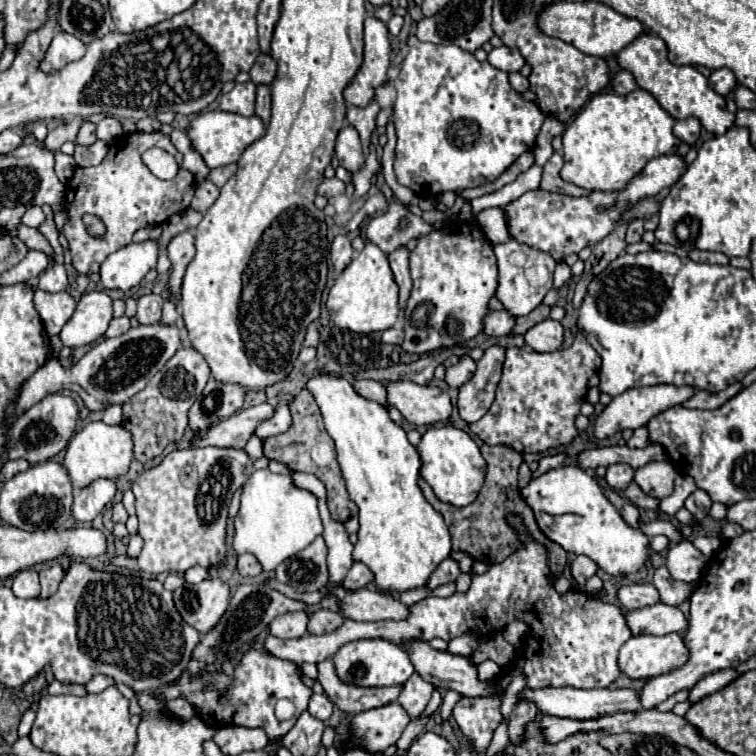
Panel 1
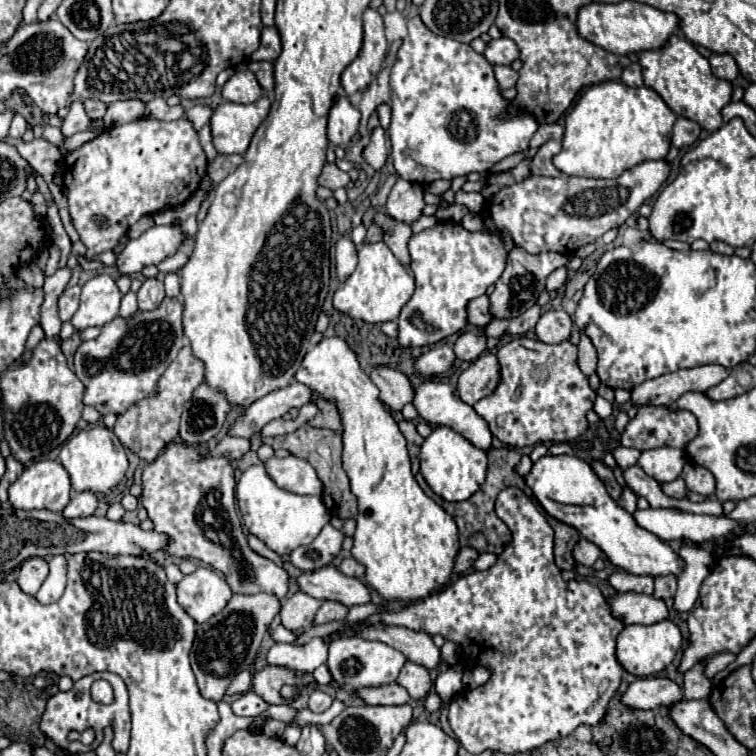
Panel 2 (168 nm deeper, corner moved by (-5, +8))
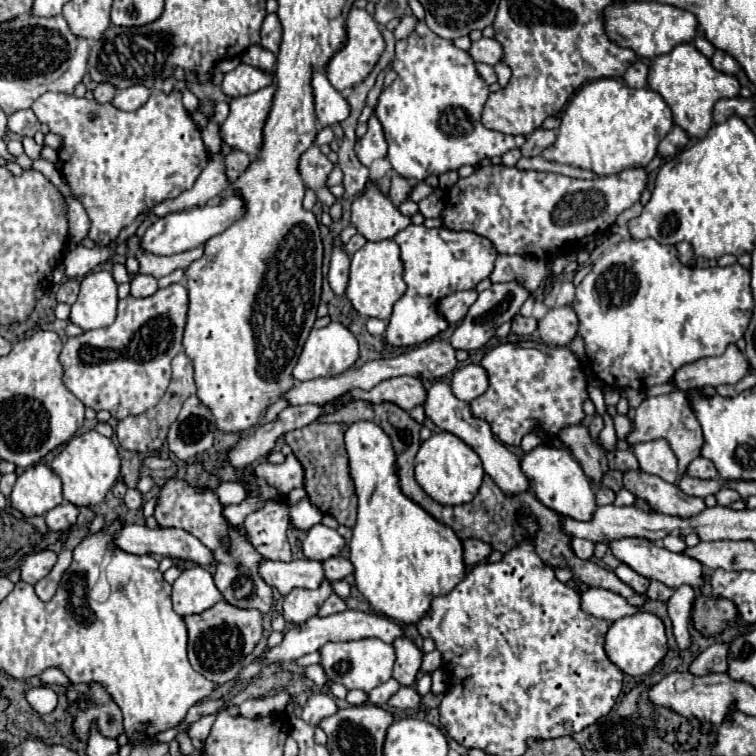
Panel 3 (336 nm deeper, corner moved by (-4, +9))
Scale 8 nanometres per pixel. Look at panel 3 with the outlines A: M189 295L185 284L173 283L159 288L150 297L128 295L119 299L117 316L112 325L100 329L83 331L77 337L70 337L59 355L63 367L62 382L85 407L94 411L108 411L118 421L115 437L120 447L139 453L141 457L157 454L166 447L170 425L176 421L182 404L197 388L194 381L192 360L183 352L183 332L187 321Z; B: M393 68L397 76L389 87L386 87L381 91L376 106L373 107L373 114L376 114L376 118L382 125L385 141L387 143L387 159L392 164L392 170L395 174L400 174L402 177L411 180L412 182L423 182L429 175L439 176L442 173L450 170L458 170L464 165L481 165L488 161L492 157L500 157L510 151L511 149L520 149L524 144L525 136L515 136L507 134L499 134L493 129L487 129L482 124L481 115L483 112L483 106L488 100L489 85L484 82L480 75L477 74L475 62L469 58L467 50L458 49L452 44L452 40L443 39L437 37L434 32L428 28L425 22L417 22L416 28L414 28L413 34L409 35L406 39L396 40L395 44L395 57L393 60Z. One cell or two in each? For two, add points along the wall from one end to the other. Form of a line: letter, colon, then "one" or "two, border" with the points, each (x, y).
A: two, border (182, 352), (170, 361), (169, 383), (158, 402), (139, 414), (126, 416), (118, 421)
B: one

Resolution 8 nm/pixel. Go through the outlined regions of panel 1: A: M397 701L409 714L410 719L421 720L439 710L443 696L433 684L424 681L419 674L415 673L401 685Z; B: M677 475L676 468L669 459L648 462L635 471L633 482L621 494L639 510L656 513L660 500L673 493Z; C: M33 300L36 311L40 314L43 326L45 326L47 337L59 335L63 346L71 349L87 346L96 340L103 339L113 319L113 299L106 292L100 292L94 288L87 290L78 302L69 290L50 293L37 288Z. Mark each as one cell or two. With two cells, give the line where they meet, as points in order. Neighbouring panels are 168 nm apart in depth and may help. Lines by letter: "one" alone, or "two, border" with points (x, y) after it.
A: two, border (435, 689), (426, 706), (414, 718)
B: two, border (633, 481), (646, 493), (659, 500)
C: two, border (77, 302), (73, 312), (61, 327), (59, 334)

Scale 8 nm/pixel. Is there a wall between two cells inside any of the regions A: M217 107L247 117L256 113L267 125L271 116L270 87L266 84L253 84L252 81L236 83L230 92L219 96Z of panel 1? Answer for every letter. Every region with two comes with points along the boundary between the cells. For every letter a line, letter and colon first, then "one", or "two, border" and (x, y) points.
A: two, border (257, 84), (254, 100), (255, 112)

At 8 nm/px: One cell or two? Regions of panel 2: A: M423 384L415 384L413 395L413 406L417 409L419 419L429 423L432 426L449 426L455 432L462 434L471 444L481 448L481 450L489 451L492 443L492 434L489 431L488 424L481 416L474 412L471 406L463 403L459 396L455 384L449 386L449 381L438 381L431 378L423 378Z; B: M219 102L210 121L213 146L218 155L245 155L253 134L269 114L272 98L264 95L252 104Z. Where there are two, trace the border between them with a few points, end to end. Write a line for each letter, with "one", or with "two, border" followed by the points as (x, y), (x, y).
A: one
B: one

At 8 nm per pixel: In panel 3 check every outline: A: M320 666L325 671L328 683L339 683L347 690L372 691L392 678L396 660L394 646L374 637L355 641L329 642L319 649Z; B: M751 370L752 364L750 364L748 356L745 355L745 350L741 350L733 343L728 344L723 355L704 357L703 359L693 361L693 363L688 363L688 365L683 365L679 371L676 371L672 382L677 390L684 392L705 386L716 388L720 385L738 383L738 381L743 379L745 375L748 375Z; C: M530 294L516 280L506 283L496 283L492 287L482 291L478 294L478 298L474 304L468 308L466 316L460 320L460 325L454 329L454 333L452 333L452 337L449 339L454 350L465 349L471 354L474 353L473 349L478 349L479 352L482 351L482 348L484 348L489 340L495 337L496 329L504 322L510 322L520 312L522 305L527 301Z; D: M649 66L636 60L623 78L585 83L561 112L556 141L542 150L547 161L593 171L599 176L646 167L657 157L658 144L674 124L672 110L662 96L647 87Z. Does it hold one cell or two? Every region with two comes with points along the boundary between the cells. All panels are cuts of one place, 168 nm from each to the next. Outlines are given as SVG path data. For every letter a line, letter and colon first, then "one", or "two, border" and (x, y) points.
A: one
B: one
C: one
D: two, border (623, 78), (629, 86), (636, 88), (646, 87)

